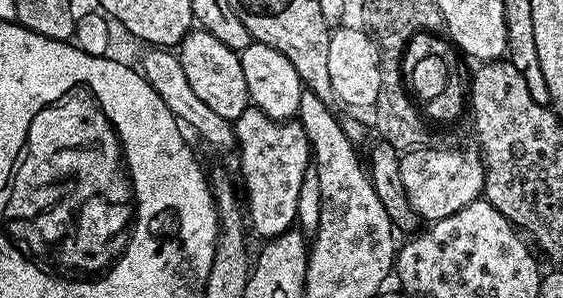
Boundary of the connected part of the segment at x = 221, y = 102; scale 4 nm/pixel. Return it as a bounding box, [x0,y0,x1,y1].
[177,27,249,122]

